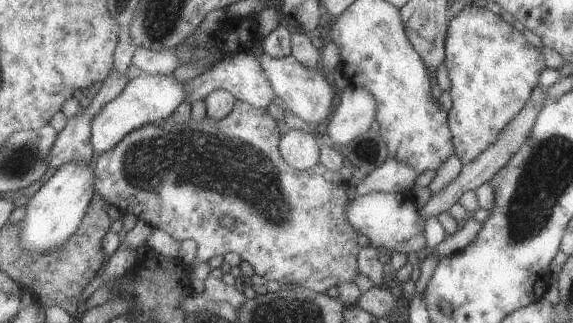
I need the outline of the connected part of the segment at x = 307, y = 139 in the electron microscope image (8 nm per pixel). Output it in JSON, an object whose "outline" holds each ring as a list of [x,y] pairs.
{"outline":[[[288,128],[279,137],[279,153],[287,165],[297,170],[309,169],[319,163],[318,137],[313,132]]]}

